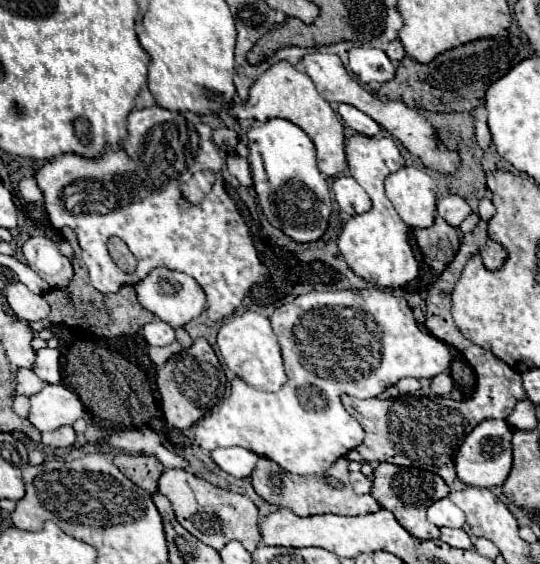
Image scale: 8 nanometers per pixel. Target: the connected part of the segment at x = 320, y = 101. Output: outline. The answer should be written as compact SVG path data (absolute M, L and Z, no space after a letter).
M279 61L279 63L271 65L265 73L261 73L259 79L251 87L249 103L243 103L241 107L233 105L229 109L229 113L237 119L253 117L261 123L269 121L269 119L275 119L275 117L287 119L287 121L295 123L297 127L301 127L309 135L309 139L315 143L317 165L319 165L321 173L325 173L329 177L335 177L335 175L339 175L347 169L343 123L339 121L335 111L329 107L329 103L317 93L313 81L305 73L297 71L287 61Z

